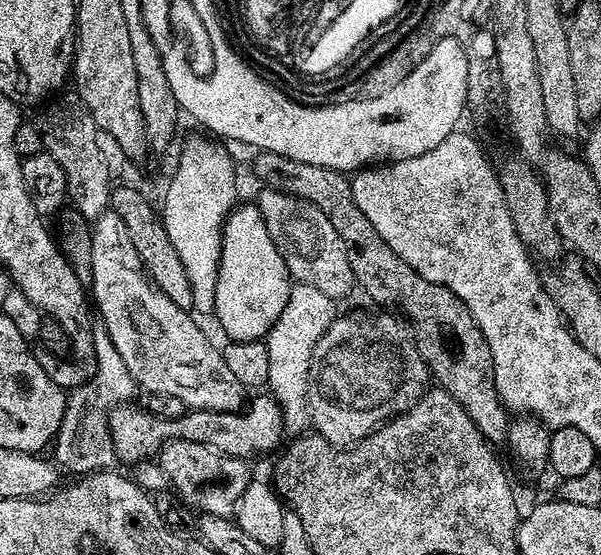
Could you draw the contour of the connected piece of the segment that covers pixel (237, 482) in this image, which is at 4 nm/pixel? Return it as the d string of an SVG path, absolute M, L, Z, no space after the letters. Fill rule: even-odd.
M174 439L164 444L156 462L166 475L167 484L186 507L198 513L230 517L235 514L238 498L248 489L252 475L245 458L228 456L208 445Z

